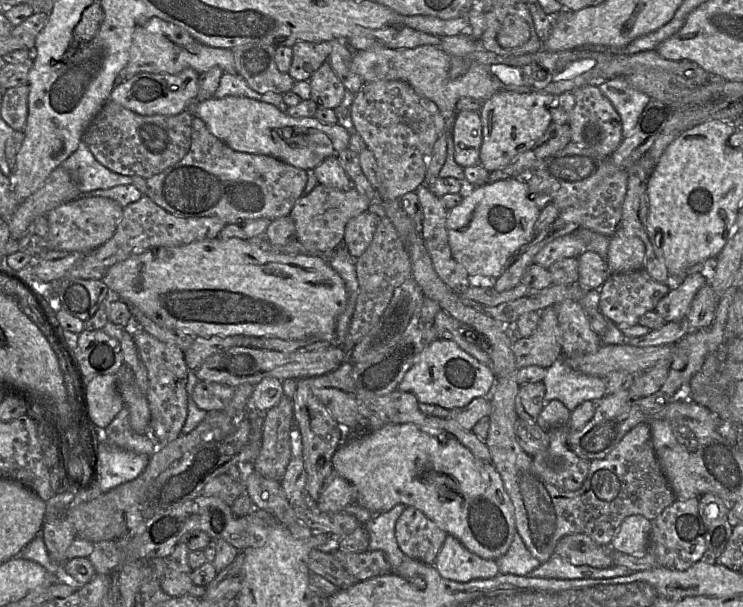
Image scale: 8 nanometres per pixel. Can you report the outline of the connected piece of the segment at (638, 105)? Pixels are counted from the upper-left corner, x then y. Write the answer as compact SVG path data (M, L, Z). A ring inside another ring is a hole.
M626 77L609 79L600 84L599 88L620 115L623 139L632 136L638 119L651 98L632 87Z

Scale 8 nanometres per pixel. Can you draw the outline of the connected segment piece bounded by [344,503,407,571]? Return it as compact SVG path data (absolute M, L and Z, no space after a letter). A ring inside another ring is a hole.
M352 503L344 510L365 525L369 533L369 550L383 551L393 571L407 557L400 549L395 535L397 520L406 507L404 504L397 504L389 511L374 514L361 505Z

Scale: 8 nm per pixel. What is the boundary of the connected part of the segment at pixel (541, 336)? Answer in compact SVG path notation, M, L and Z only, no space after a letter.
M553 306L540 312L535 332L527 338L516 338L512 350L518 369L526 366L547 369L562 356L560 325Z

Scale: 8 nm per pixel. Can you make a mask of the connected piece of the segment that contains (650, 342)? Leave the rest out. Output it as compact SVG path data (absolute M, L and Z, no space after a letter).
M686 318L668 322L659 329L650 330L646 335L627 339L625 343L637 347L675 345L691 331Z

